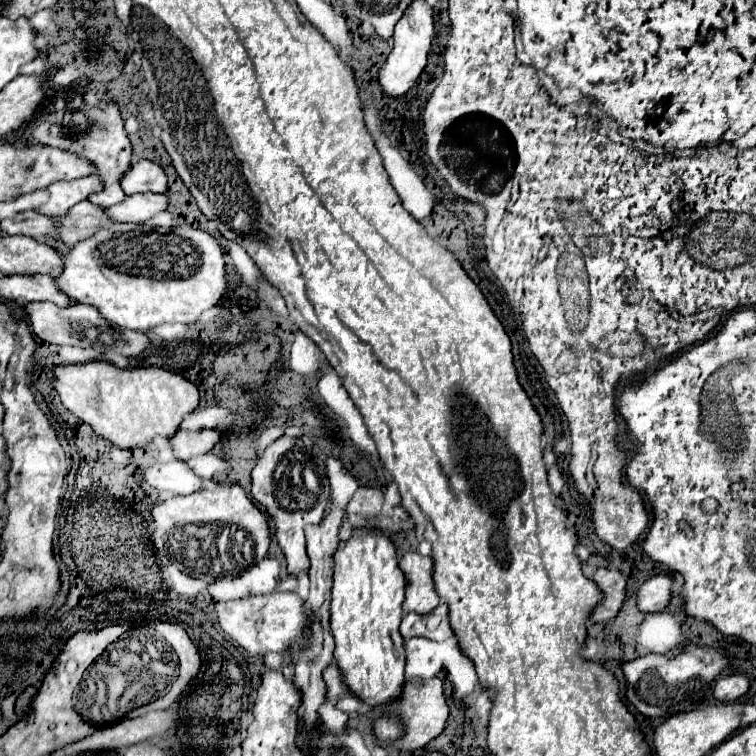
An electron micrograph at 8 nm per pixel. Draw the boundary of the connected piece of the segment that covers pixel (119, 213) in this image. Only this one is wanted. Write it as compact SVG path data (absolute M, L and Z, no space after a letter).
M133 194L125 202L107 208L113 222L147 222L169 208L167 194Z

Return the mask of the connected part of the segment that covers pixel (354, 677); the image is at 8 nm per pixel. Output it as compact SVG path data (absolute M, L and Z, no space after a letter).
M371 528L365 534L351 536L343 548L333 554L335 574L333 574L333 594L331 594L331 632L335 638L335 662L339 664L345 684L353 694L357 694L365 704L377 706L381 702L391 702L401 694L405 652L403 638L399 634L401 606L405 602L405 572L399 568L397 548L379 528Z

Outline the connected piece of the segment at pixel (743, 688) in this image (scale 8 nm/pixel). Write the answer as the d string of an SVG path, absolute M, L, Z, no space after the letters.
M733 674L717 680L713 696L721 702L737 702L747 694L747 690L749 690L749 680L741 674Z

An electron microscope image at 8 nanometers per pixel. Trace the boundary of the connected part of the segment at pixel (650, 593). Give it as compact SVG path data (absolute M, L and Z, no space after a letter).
M665 574L649 578L639 588L639 610L643 612L663 612L671 602L671 578Z

